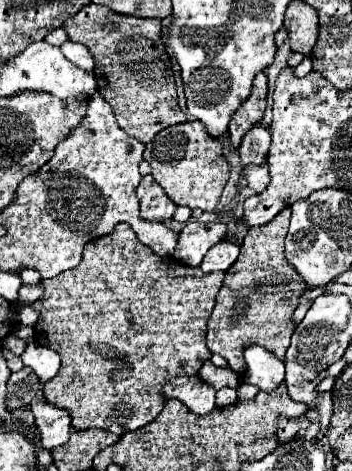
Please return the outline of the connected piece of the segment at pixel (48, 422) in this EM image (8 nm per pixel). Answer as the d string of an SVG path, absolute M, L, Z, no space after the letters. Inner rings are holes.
M37 397L31 403L31 413L35 417L35 425L41 433L41 445L45 449L53 449L57 445L65 445L71 435L71 417L67 411L49 405L43 397Z

